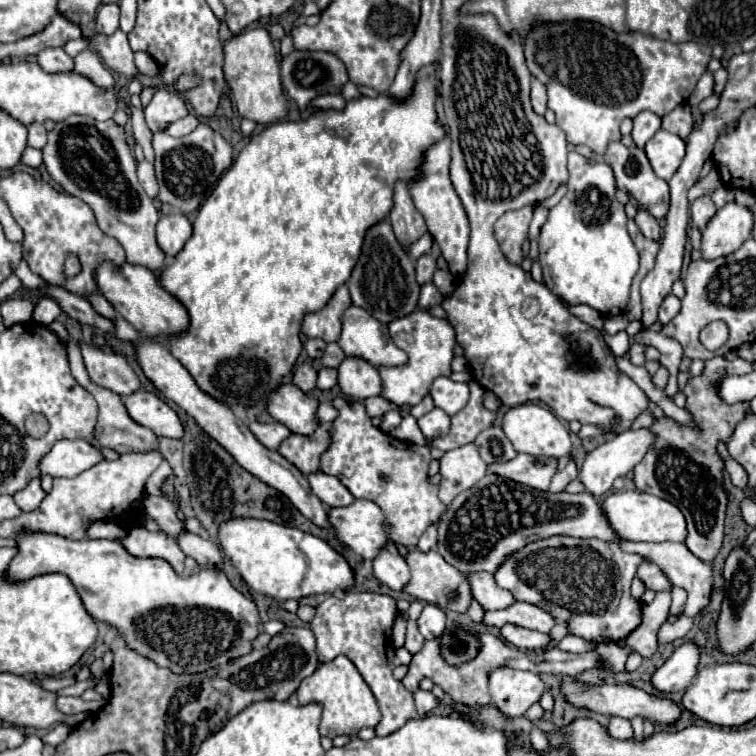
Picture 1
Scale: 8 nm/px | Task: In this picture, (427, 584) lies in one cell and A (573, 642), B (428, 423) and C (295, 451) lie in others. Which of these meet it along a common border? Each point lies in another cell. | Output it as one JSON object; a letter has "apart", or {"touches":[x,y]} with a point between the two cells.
{"A":"apart","B":"apart","C":"apart"}

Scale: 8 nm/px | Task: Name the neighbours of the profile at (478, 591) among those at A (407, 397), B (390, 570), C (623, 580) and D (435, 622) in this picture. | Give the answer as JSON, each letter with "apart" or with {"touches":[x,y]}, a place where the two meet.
{"A":"apart","B":"apart","C":{"touches":[502,588]},"D":"apart"}

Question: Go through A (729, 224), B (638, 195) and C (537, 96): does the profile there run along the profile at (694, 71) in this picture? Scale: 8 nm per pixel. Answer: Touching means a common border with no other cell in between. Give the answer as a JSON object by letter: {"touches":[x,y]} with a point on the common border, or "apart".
{"A":"apart","B":{"touches":[608,146]},"C":{"touches":[546,90]}}

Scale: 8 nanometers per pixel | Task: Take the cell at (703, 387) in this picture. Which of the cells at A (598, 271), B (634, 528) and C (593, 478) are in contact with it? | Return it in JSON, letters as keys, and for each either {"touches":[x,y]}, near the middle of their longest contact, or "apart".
{"A":"apart","B":{"touches":[668,501]},"C":{"touches":[646,450]}}

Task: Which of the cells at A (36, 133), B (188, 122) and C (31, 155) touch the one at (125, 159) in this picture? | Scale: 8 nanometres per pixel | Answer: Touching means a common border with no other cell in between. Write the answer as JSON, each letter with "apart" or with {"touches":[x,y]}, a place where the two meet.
{"A":{"touches":[46,140]},"B":"apart","C":{"touches":[42,156]}}

